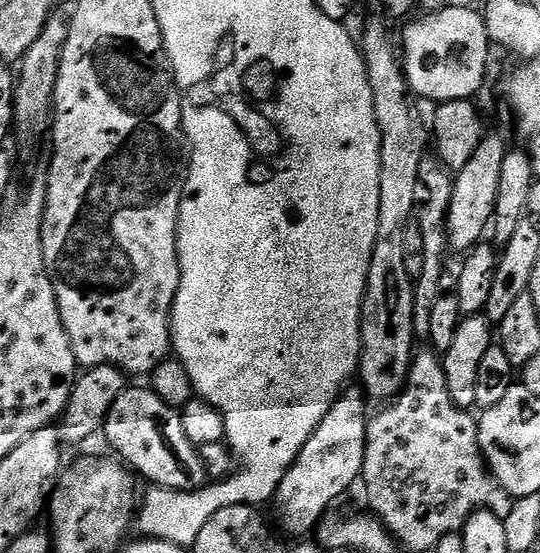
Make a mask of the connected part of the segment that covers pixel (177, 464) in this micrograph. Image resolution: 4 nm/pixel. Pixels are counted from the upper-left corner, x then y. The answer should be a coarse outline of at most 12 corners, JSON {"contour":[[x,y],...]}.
{"contour":[[153,391],[112,403],[107,443],[151,486],[208,481],[181,412]]}

